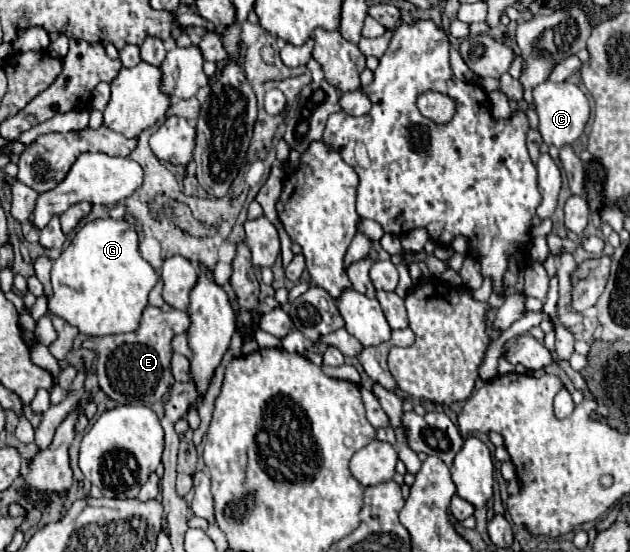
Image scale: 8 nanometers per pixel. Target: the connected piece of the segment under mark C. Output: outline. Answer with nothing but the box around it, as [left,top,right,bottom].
[532,81,590,147]

